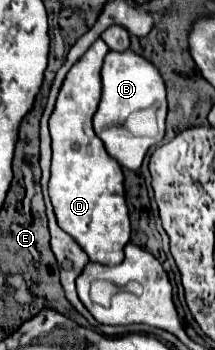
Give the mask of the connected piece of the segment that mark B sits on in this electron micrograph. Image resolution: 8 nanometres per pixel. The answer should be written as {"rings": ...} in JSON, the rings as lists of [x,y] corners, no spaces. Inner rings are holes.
{"rings":[[[126,50],[120,54],[108,52],[104,58],[104,66],[102,66],[102,100],[100,100],[98,112],[94,114],[94,130],[96,130],[98,138],[104,142],[108,154],[114,160],[118,160],[122,168],[140,170],[148,148],[158,144],[164,138],[166,114],[168,114],[166,86],[164,86],[164,80],[160,76],[158,68],[150,60],[144,60],[144,56],[136,54],[134,50]],[[150,106],[156,108],[160,132],[156,138],[138,138],[126,128],[126,118],[132,112],[150,108]]]}

